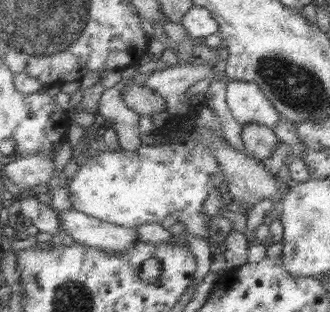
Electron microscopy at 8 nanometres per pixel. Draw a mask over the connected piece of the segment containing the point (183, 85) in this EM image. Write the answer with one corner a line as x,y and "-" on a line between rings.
192,62
186,65
176,65
151,74
145,85
150,86
156,94
161,94
167,100
167,108
170,115
180,116
185,111
185,95
200,80
224,81
226,84
232,81
220,63
211,65
194,65

